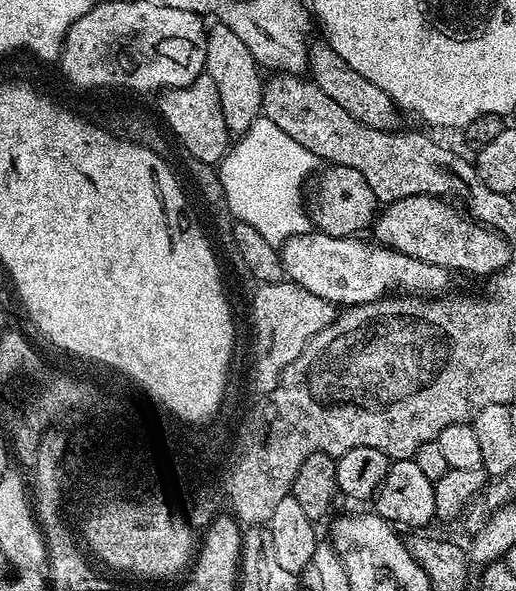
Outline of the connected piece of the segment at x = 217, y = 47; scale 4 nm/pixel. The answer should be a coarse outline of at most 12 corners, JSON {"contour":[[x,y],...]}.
{"contour":[[225,23],[205,32],[202,65],[229,134],[263,110],[263,78]]}

